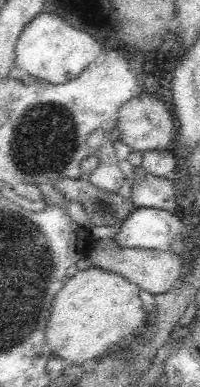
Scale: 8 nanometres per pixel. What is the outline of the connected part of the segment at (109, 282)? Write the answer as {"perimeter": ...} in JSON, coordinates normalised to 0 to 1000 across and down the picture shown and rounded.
{"perimeter":[[[500,690],[390,698],[270,767],[230,837],[225,891],[260,917],[335,928],[355,951],[385,956],[530,917],[690,868],[745,835],[750,814],[700,778],[695,749],[620,716]]]}

